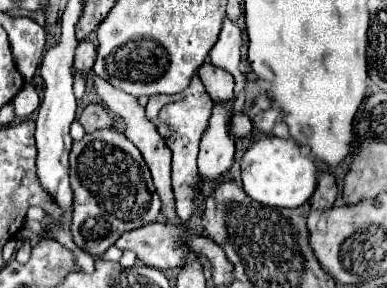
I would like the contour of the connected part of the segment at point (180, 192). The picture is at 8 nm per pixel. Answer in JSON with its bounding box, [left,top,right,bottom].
[147,75,213,221]

